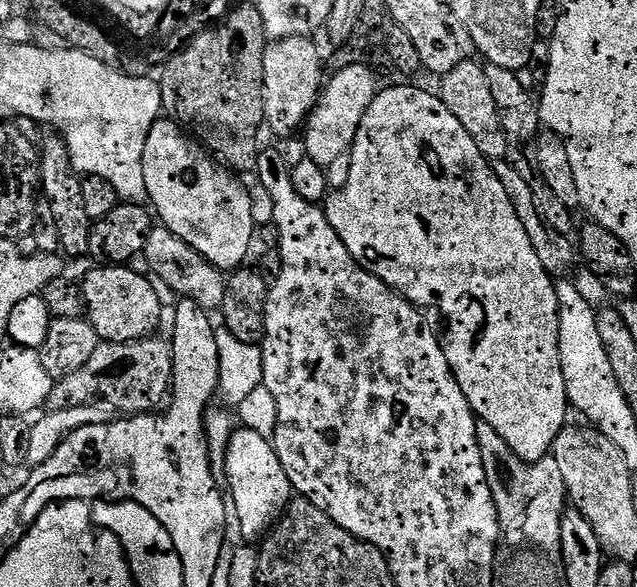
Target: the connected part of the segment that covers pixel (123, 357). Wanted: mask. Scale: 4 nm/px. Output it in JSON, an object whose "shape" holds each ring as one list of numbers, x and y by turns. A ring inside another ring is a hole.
{"shape":[[150,337,146,338,142,341,134,341,132,343,108,343,108,342,100,342,97,349,94,351,93,355,90,357,89,361,85,363,85,365,77,371,72,371,69,374,66,374,63,378,65,378,62,383,60,380,59,383,59,395,61,391,61,405,65,409,81,409,91,403,97,403,99,401,103,401,105,404,119,410,119,413,125,415,132,414,146,414,147,412,156,410,156,407,165,397,170,394,172,385,173,385,173,377,172,377,172,357,173,357,173,347,172,344,168,340,161,340,160,337]]}

